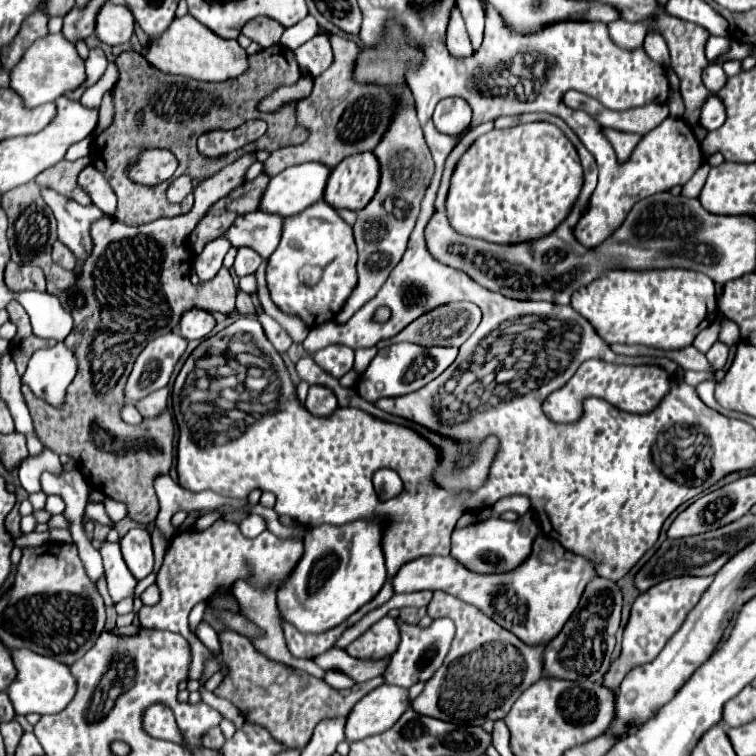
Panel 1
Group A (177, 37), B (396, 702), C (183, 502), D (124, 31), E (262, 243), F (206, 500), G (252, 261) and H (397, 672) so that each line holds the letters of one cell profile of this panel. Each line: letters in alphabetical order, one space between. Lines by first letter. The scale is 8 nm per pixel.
A
B
C F
D
E
G
H

